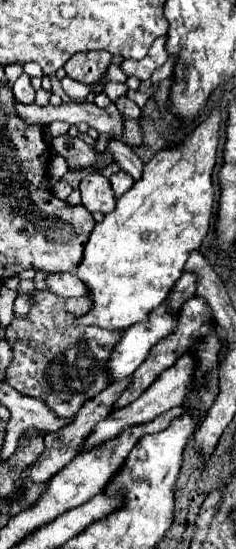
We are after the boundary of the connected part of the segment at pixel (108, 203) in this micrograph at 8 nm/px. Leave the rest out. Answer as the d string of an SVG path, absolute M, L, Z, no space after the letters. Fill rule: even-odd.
M91 172L81 180L79 186L81 192L81 204L89 210L89 212L111 212L111 208L115 208L115 194L111 188L109 178L105 178L99 172Z

